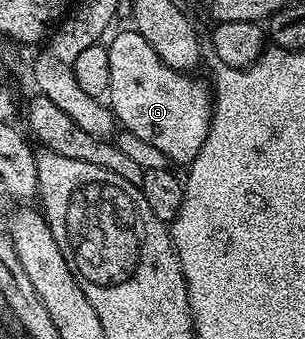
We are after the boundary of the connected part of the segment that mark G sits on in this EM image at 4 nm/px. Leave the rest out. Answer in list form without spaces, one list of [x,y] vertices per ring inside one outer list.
[[[128,29],[106,44],[109,57],[110,110],[131,135],[148,143],[175,163],[190,164],[201,149],[211,127],[213,99],[191,80],[188,74],[165,66],[151,54],[151,46],[138,31]]]

